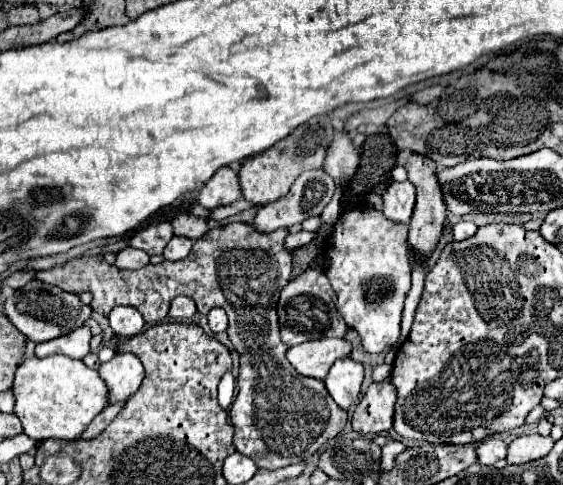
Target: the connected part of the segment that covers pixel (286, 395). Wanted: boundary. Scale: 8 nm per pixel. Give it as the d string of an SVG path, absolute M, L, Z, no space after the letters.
M228 223L224 227L210 229L204 239L196 239L190 255L180 261L162 261L158 265L146 265L140 271L122 271L116 265L108 265L104 257L88 255L66 261L64 265L56 265L46 271L38 271L34 279L56 285L68 293L80 295L82 291L90 291L94 295L92 307L100 315L108 315L116 305L136 307L146 323L156 323L166 317L166 311L174 297L186 295L196 301L201 314L207 315L212 307L222 307L228 315L230 327L228 335L232 339L234 349L240 353L240 373L238 373L238 397L230 405L230 421L234 427L234 447L242 455L248 455L258 469L280 469L292 463L302 463L302 459L312 457L322 445L334 439L346 425L346 411L340 409L334 399L330 399L322 381L314 377L300 375L286 359L286 345L280 339L278 317L276 317L276 301L282 287L290 281L292 271L292 255L284 247L284 237L288 229L278 229L272 233L258 233L254 227L246 223Z

